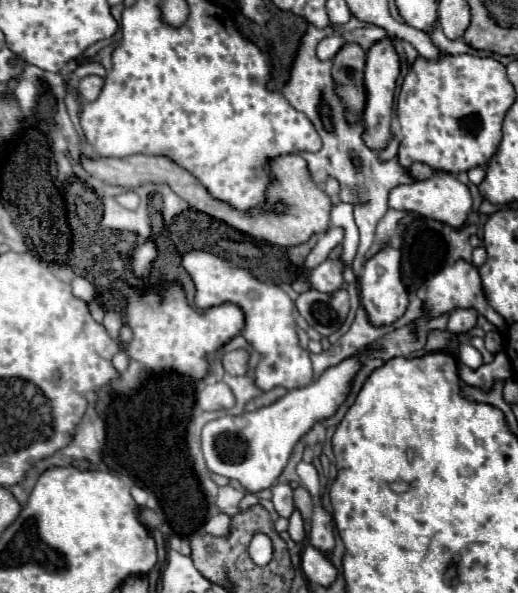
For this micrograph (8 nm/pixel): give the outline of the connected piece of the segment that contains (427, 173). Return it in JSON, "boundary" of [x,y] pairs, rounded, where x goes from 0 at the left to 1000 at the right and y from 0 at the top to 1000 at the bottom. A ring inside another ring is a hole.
{"boundary":[[[799,275],[792,283],[793,295],[809,305],[830,300],[838,288],[819,275]]]}

